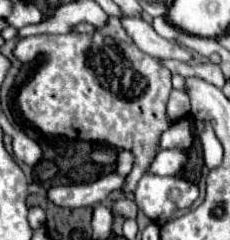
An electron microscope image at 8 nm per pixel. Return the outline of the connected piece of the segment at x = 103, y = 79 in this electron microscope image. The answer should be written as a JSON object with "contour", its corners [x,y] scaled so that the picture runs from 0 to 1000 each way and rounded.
{"contour":[[[470,67],[470,92],[417,117],[400,142],[165,142],[96,158],[70,192],[70,233],[96,263],[148,254],[178,221],[200,250],[78,388],[78,442],[104,492],[191,558],[452,592],[504,617],[574,625],[591,642],[591,683],[583,742],[557,750],[557,792],[583,792],[591,758],[678,650],[696,567],[748,517],[722,475],[722,425],[748,375],[739,292],[713,283],[678,242],[635,233],[635,217],[591,200],[504,67]]]}

